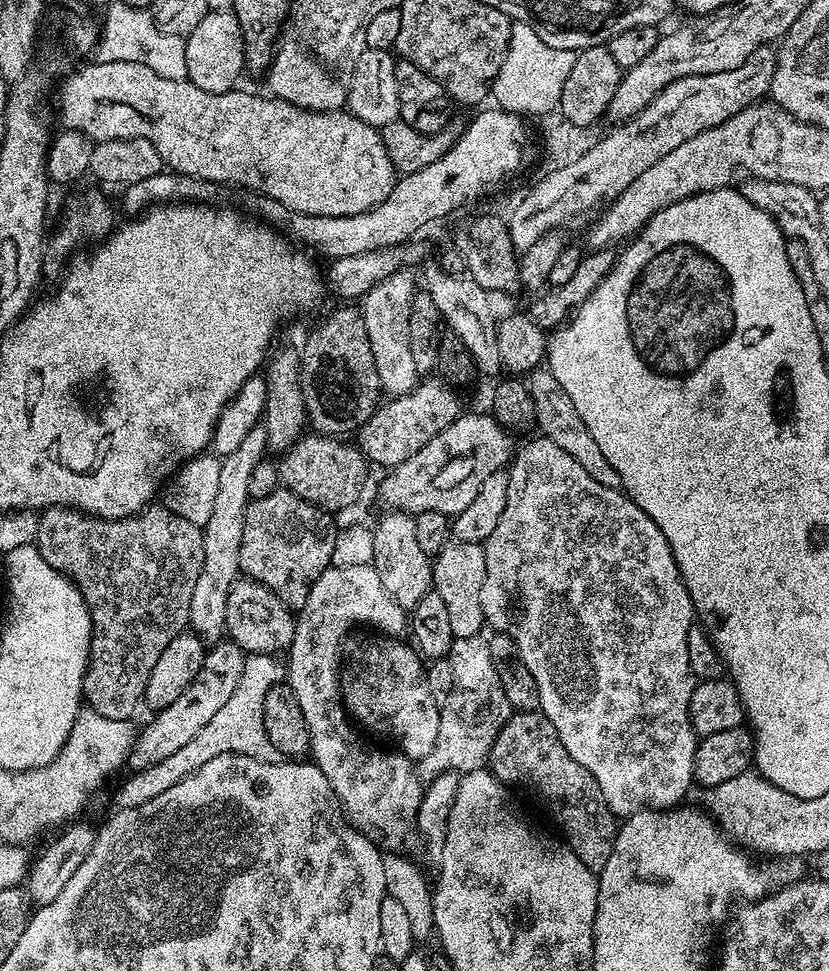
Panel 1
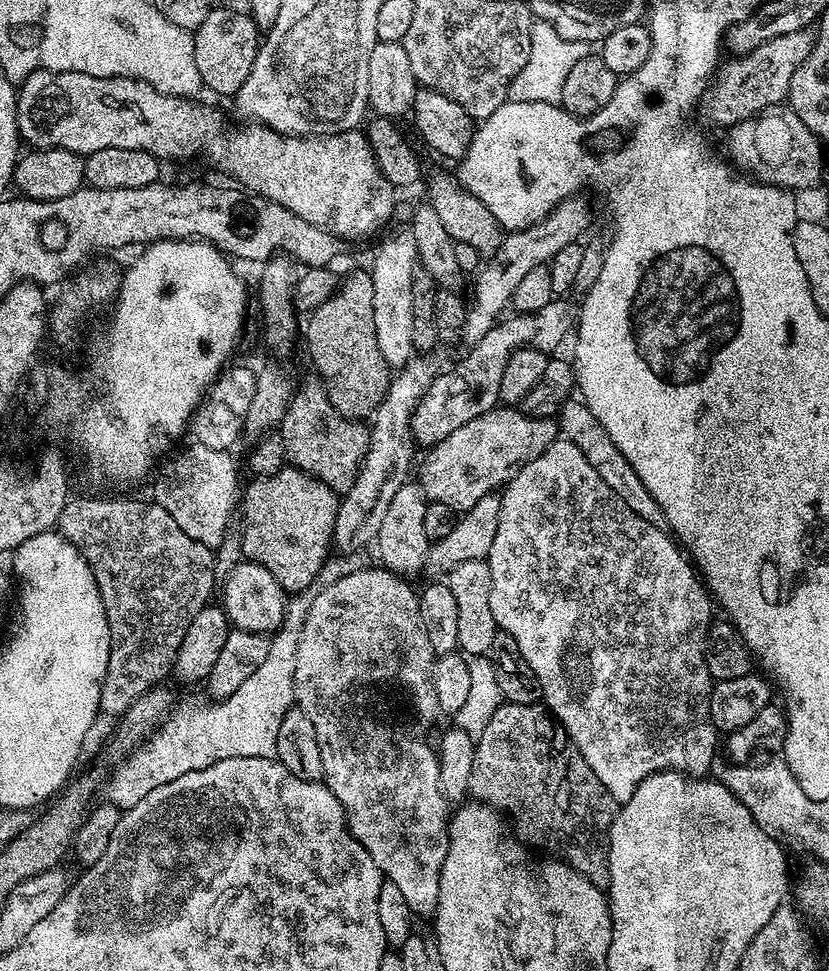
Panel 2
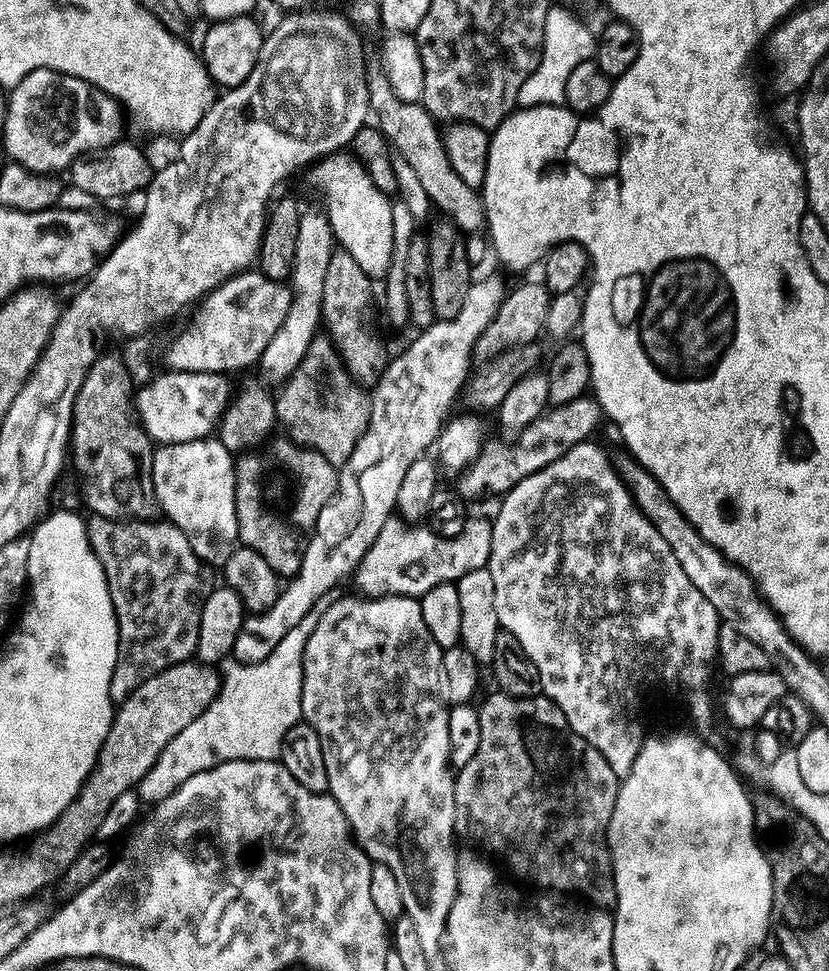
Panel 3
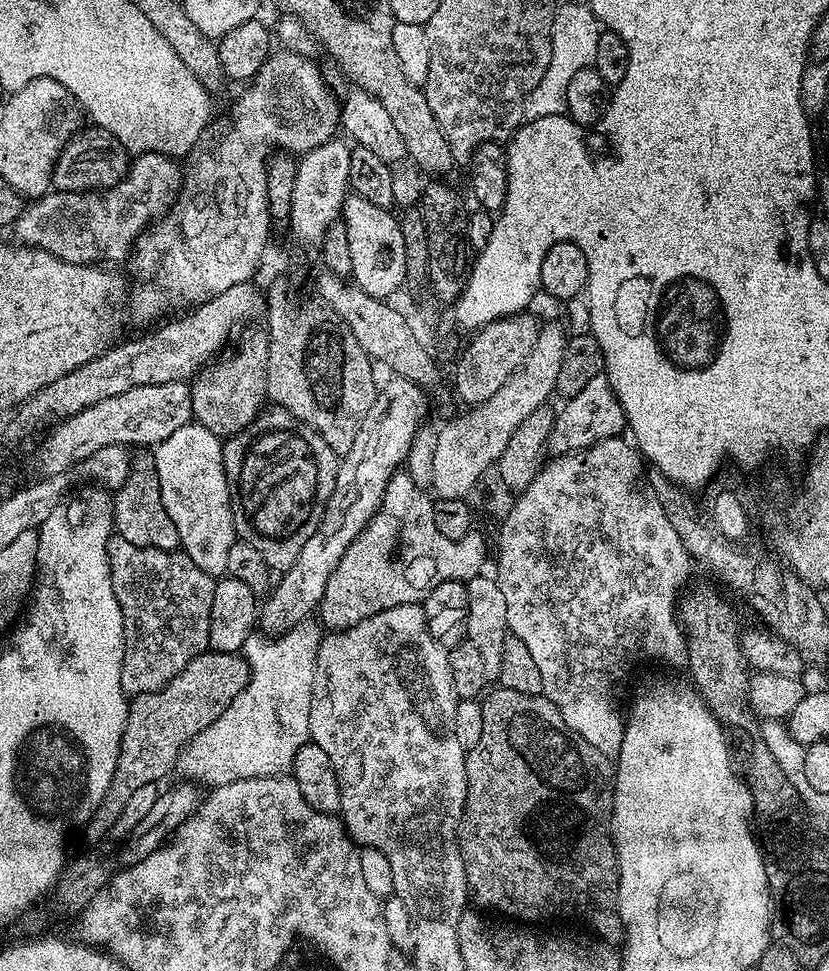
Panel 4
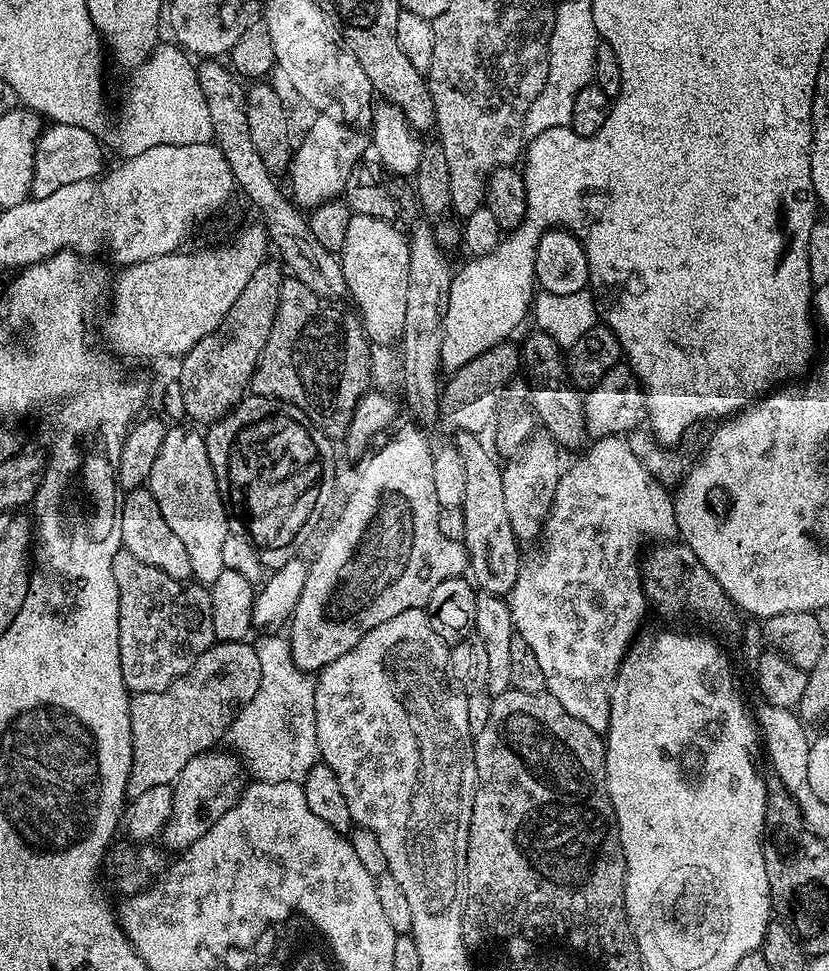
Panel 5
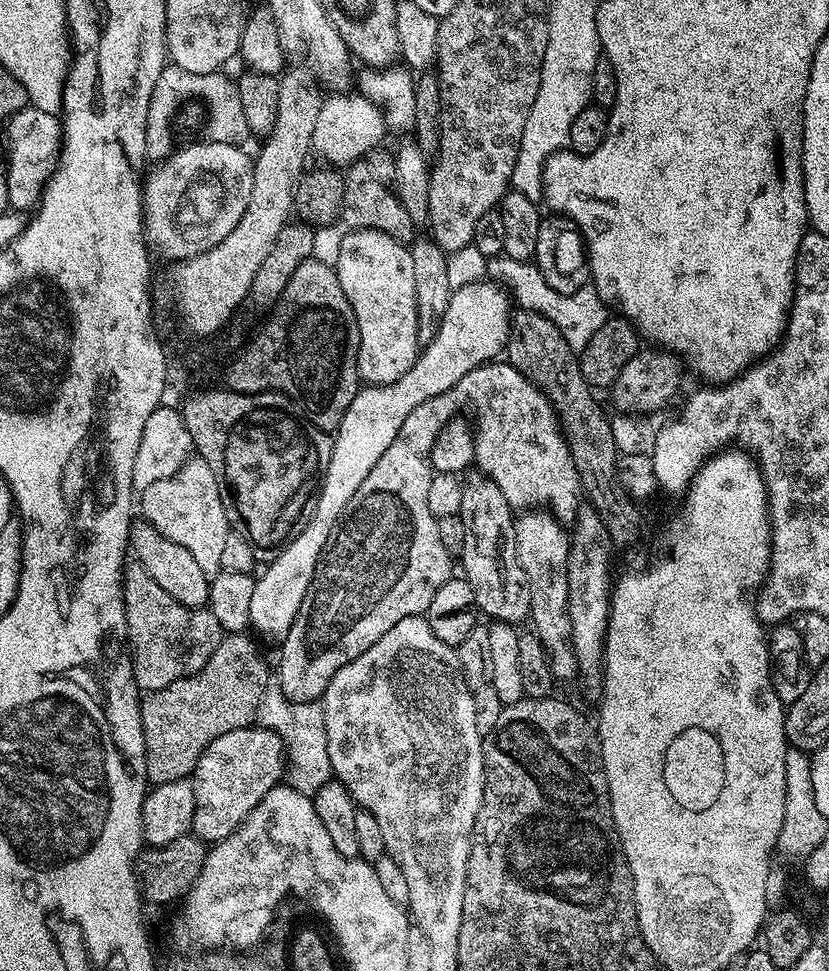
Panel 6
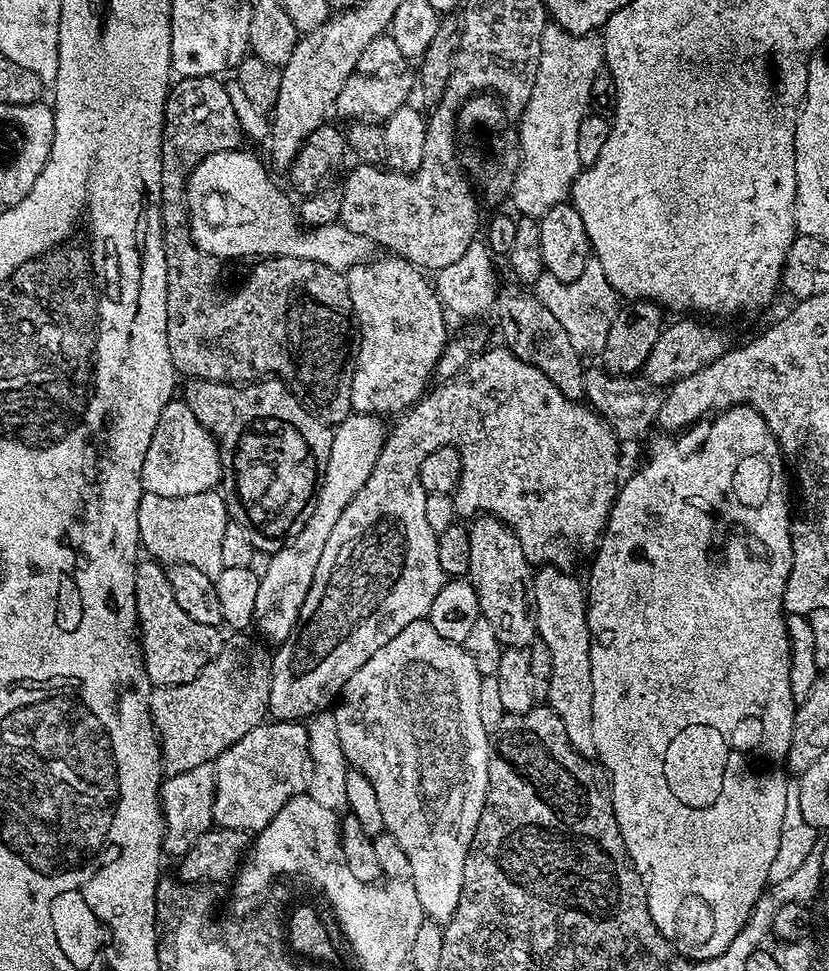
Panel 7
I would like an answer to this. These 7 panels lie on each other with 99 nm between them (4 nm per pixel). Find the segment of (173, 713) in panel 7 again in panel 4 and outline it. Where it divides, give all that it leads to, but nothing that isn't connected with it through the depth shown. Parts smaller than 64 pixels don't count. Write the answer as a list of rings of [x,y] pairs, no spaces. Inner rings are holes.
[[[203,652],[184,667],[166,686],[158,691],[131,697],[126,718],[126,730],[122,734],[122,746],[118,754],[118,766],[114,766],[112,789],[102,798],[98,810],[86,825],[86,833],[92,840],[100,840],[111,833],[118,814],[134,795],[134,790],[147,784],[159,785],[160,779],[175,769],[180,752],[210,722],[214,722],[230,706],[234,698],[248,684],[248,662],[235,652]]]

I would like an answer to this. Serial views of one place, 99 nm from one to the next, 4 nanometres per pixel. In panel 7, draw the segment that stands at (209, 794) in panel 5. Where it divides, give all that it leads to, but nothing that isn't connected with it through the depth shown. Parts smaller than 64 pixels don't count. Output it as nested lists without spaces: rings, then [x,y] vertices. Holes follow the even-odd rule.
[[[291,720],[262,722],[224,751],[215,760],[214,767],[213,825],[249,834],[261,832],[290,798],[301,795],[308,787],[308,729],[303,723]]]

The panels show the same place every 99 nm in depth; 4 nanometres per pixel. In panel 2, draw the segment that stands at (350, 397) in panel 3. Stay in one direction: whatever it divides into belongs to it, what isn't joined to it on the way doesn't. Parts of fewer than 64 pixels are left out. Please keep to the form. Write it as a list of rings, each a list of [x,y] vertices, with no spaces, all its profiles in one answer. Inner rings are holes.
[[[311,379],[293,391],[285,416],[278,425],[280,445],[284,448],[285,461],[291,467],[343,494],[354,486],[358,470],[368,453],[372,434],[367,423],[346,419],[329,400],[323,383],[319,379]]]

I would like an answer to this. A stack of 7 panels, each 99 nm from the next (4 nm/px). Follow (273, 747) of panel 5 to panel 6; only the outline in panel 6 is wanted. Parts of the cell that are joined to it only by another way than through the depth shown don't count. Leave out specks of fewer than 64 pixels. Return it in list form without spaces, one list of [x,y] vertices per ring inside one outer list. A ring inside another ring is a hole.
[[[269,687],[260,703],[258,720],[261,725],[274,730],[284,739],[286,753],[287,783],[299,792],[308,794],[313,789],[321,788],[324,781],[333,779],[334,773],[328,759],[328,739],[326,738],[326,718],[323,703],[294,702],[284,695],[279,687]]]

